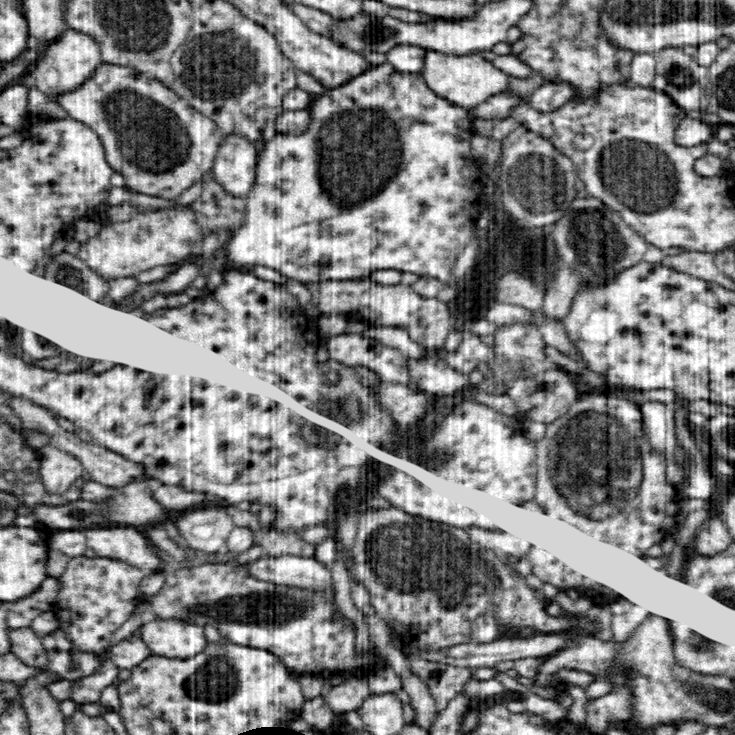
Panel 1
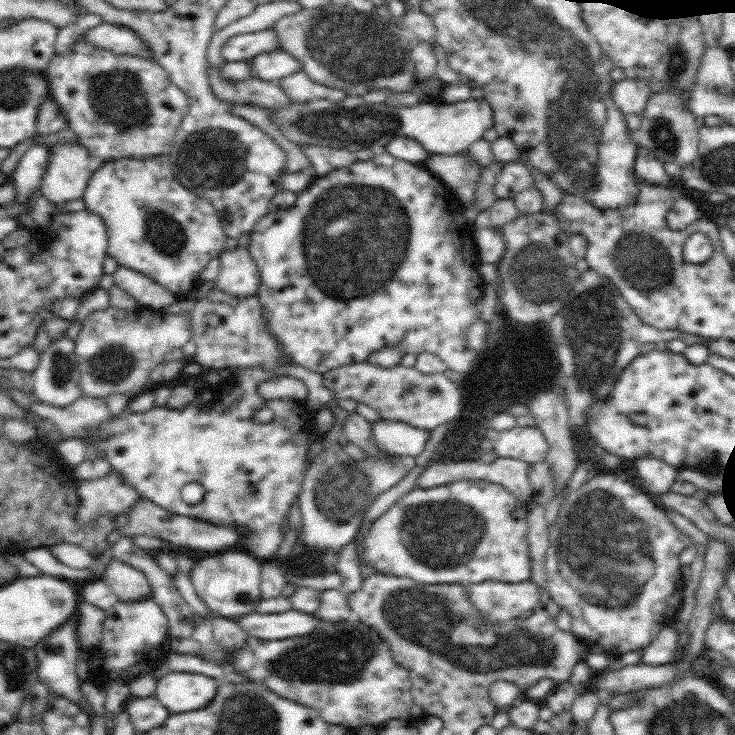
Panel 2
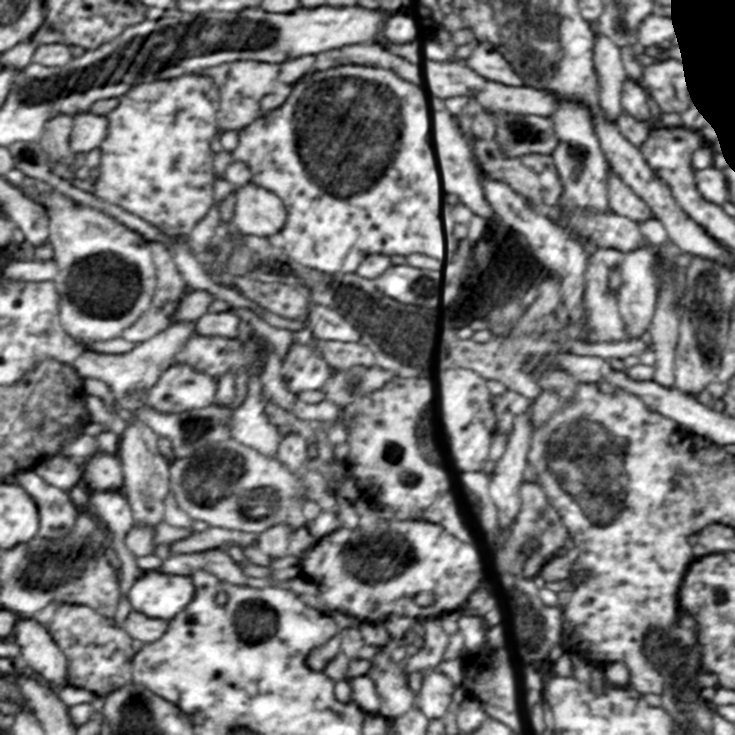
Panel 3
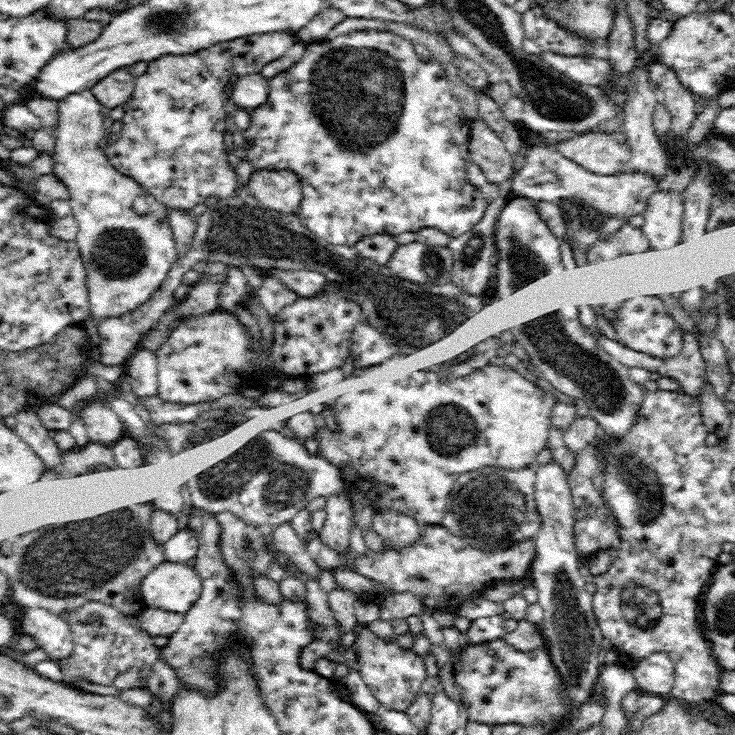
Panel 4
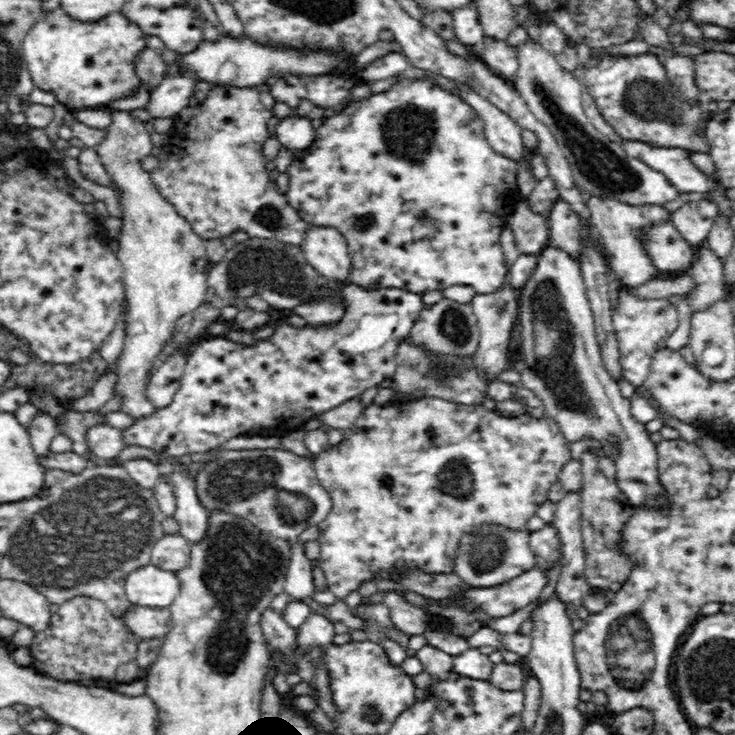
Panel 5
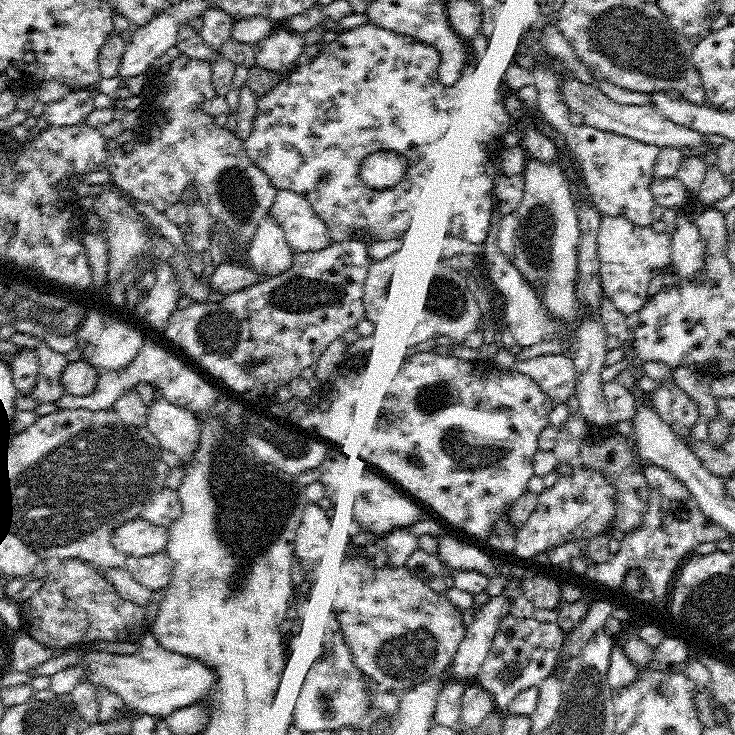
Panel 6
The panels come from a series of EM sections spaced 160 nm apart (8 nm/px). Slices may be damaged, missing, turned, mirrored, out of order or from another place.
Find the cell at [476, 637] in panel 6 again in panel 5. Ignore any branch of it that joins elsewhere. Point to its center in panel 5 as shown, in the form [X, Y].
[418, 721]

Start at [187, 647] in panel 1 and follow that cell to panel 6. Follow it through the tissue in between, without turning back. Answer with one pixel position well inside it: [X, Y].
[137, 539]

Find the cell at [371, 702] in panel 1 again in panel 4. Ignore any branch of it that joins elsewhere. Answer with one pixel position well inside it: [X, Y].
[444, 717]

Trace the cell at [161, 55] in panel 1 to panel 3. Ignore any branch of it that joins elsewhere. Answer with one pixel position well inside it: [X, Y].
[84, 3]

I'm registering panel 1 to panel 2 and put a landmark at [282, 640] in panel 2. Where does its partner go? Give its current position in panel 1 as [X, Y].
[255, 575]

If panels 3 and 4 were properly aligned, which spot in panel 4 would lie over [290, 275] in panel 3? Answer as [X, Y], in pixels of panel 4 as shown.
[298, 254]

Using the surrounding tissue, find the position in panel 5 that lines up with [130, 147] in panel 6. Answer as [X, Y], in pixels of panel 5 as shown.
[170, 165]

